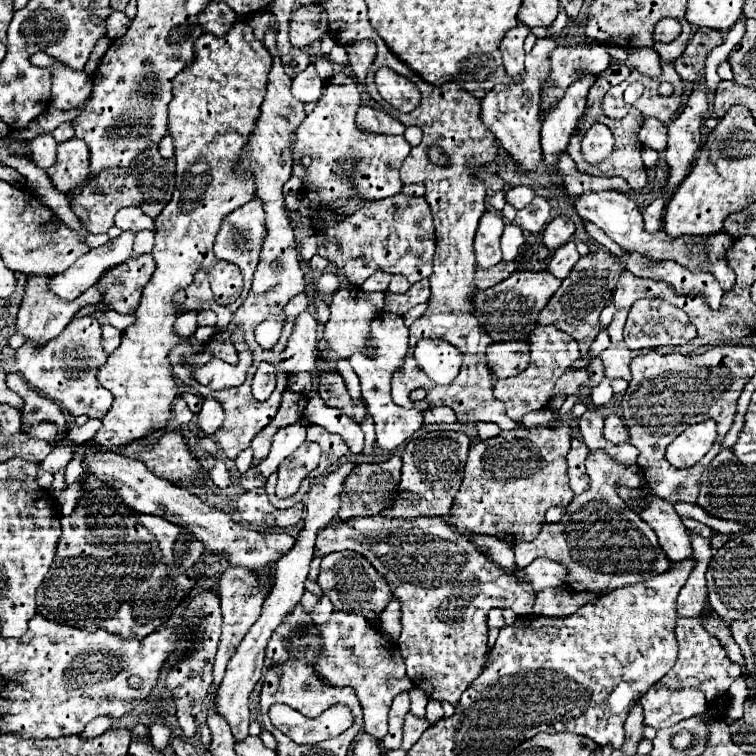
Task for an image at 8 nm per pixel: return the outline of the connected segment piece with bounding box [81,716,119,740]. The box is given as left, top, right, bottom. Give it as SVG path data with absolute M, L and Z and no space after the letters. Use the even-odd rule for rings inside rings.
M99 716L99 718L95 718L93 722L89 722L87 724L87 728L81 732L81 738L85 740L91 740L91 738L95 738L95 736L101 736L103 732L107 732L109 728L115 728L115 726L119 726L119 722L115 720L115 718L111 718L111 716Z

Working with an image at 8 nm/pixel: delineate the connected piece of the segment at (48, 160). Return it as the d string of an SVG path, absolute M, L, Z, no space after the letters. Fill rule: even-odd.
M39 134L35 140L29 142L29 148L33 152L33 162L47 170L51 168L51 164L55 162L55 148L57 148L57 142L51 134Z

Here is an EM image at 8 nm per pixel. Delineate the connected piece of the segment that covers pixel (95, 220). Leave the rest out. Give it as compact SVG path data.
M151 144L145 148L139 158L129 168L105 168L91 180L91 184L85 184L79 196L71 200L71 210L77 214L79 220L87 226L91 234L105 234L115 222L117 210L125 206L137 206L141 208L149 218L157 218L159 212L169 204L171 194L175 188L175 160L165 160L157 146Z

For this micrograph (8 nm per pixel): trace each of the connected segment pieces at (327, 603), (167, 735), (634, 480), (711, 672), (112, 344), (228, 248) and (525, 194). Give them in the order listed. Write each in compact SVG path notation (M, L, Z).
M323 596L323 598L317 602L317 606L315 606L315 622L317 622L317 624L327 622L329 616L331 616L331 612L333 612L333 604L331 604L331 600L329 600L327 596Z
M153 718L149 724L149 736L151 736L151 744L157 752L163 752L169 746L171 740L171 730L163 724L161 718Z
M605 450L589 452L587 456L587 474L591 478L591 488L567 506L567 518L559 524L543 524L539 536L531 542L515 544L515 562L519 568L525 568L535 558L545 556L567 568L567 582L573 590L585 592L593 590L597 594L607 594L625 584L637 584L649 576L661 574L669 568L669 560L663 556L663 550L657 544L655 532L639 520L639 514L633 512L615 492L615 484L623 476L623 486L639 488L639 465L626 466L613 460Z
M681 618L675 634L679 642L679 658L671 672L667 672L667 676L659 680L659 684L667 688L703 688L709 702L723 696L729 690L731 682L741 676L741 668L727 658L727 652L719 644L719 640L705 632L705 628L701 626L701 618Z
M103 324L103 348L107 354L111 354L117 346L119 346L119 340L121 340L121 332L117 328L113 328L111 324Z
M255 198L247 204L243 204L241 208L233 210L223 222L221 222L221 230L215 238L215 244L213 244L213 254L215 258L219 260L227 260L227 262L233 262L241 268L241 274L243 274L243 292L241 292L241 300L245 300L249 288L251 288L251 280L253 280L253 272L255 272L255 266L259 262L259 252L261 252L261 244L263 244L263 238L265 238L265 216L263 216L263 204Z
M513 186L511 190L505 192L505 200L507 200L515 210L525 208L533 198L535 198L535 194L533 194L533 190L531 190L529 186Z

